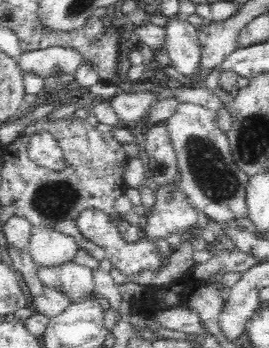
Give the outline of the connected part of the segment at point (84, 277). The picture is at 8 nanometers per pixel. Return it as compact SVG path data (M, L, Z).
M74 260L54 266L36 264L36 273L44 285L62 289L74 303L94 298L90 295L95 288L92 270L76 264Z

